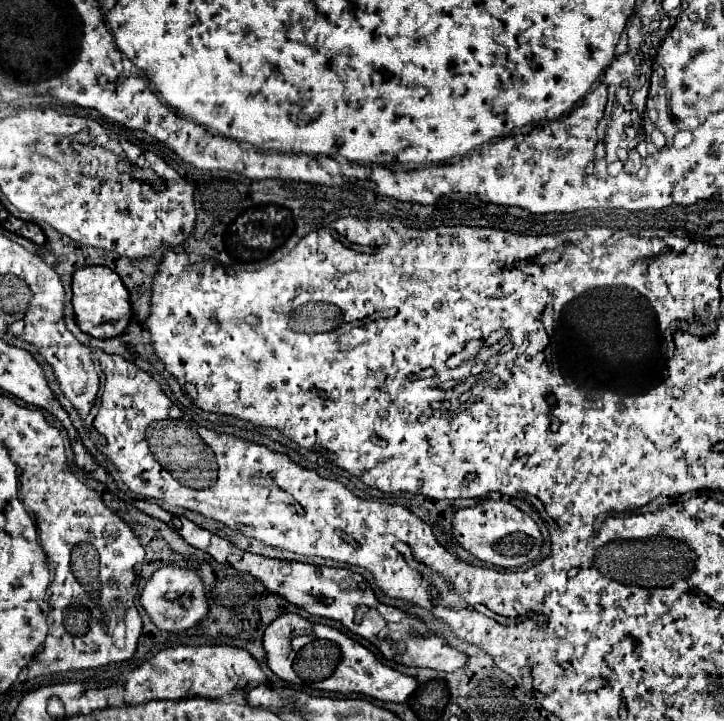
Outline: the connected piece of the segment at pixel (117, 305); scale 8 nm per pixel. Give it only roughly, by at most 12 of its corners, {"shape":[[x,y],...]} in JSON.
{"shape":[[106,266],[72,276],[78,328],[120,336],[132,320],[130,294]]}

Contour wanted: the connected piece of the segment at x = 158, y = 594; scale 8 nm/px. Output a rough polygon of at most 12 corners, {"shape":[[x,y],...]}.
{"shape":[[164,566],[140,602],[156,628],[196,626],[208,604],[194,570]]}

